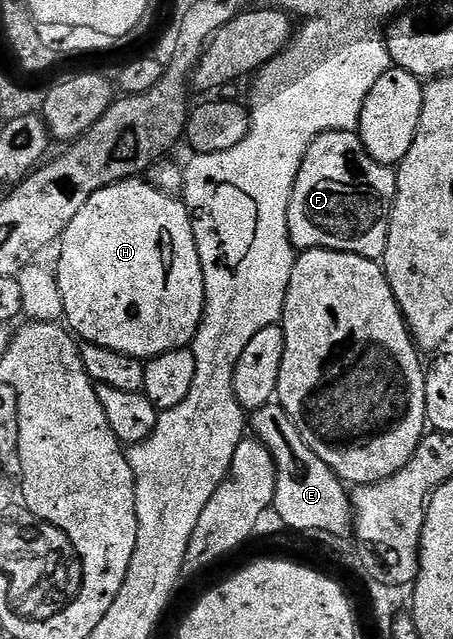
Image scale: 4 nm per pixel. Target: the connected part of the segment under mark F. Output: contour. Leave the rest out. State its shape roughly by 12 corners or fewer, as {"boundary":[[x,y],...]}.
{"boundary":[[357,132],[310,144],[288,203],[298,251],[384,255],[397,172]]}

